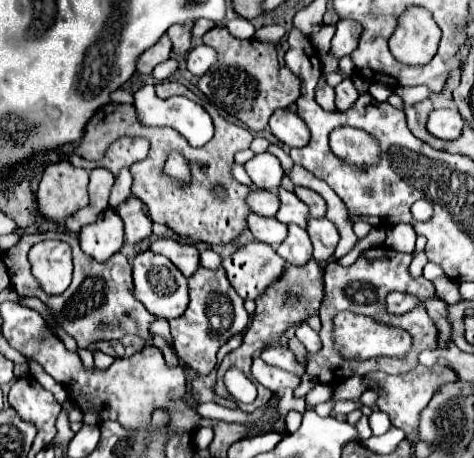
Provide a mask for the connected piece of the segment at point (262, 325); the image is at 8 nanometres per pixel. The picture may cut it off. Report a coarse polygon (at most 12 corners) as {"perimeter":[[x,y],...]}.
{"perimeter":[[287,266],[257,300],[243,346],[217,370],[213,392],[229,398],[223,372],[251,374],[253,354],[317,316],[323,268]]}

